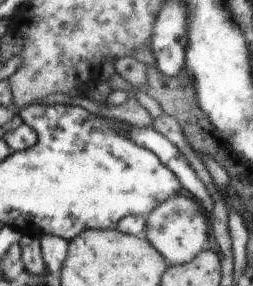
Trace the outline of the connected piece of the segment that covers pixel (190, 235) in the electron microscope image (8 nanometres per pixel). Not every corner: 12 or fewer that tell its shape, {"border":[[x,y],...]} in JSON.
{"border":[[180,192],[147,217],[144,237],[170,265],[210,238],[202,202]]}

